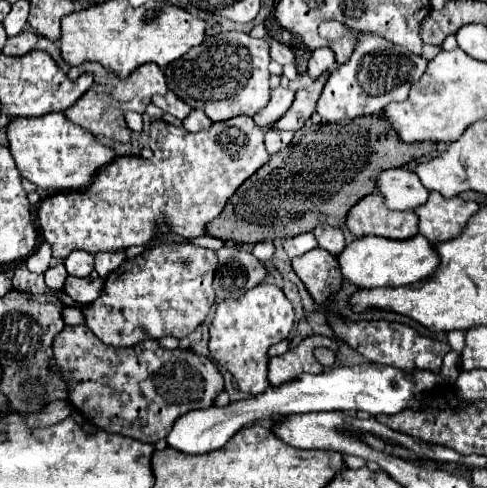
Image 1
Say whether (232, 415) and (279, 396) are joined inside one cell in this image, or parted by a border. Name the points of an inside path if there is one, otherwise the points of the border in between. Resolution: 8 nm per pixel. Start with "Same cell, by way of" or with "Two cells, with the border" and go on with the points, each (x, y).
Same cell, by way of (254, 406)

